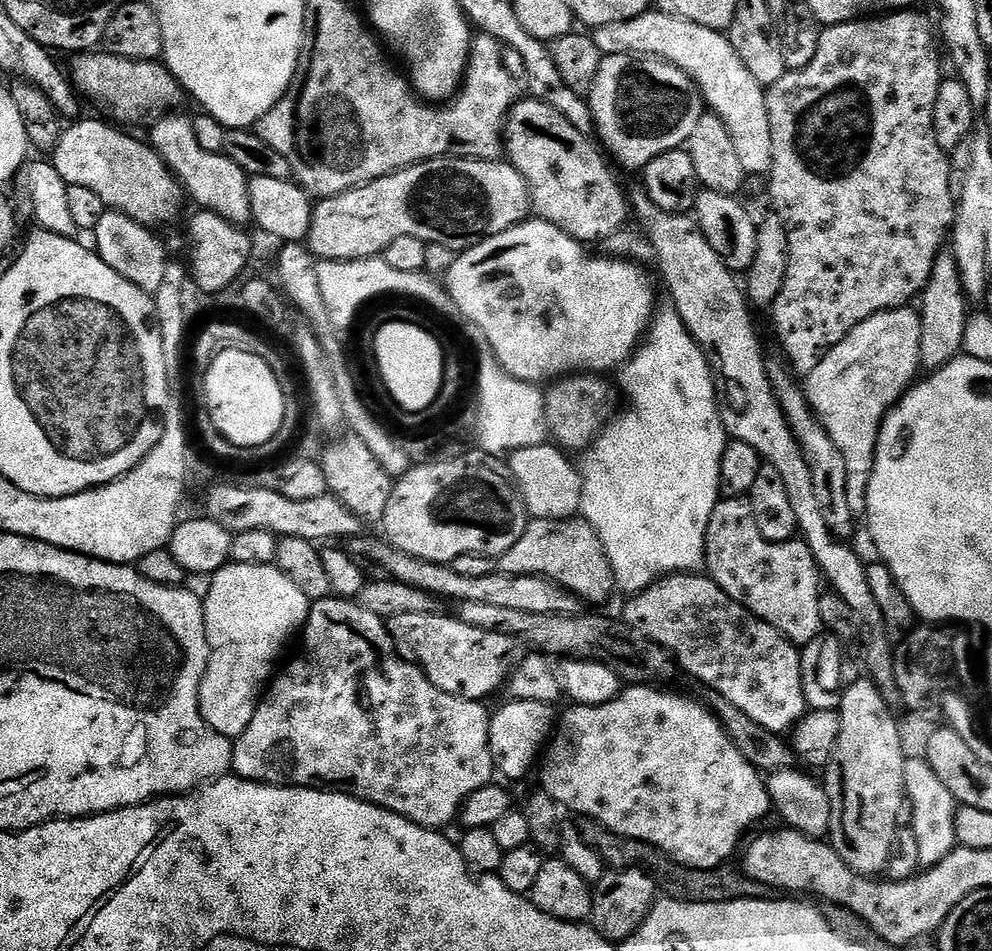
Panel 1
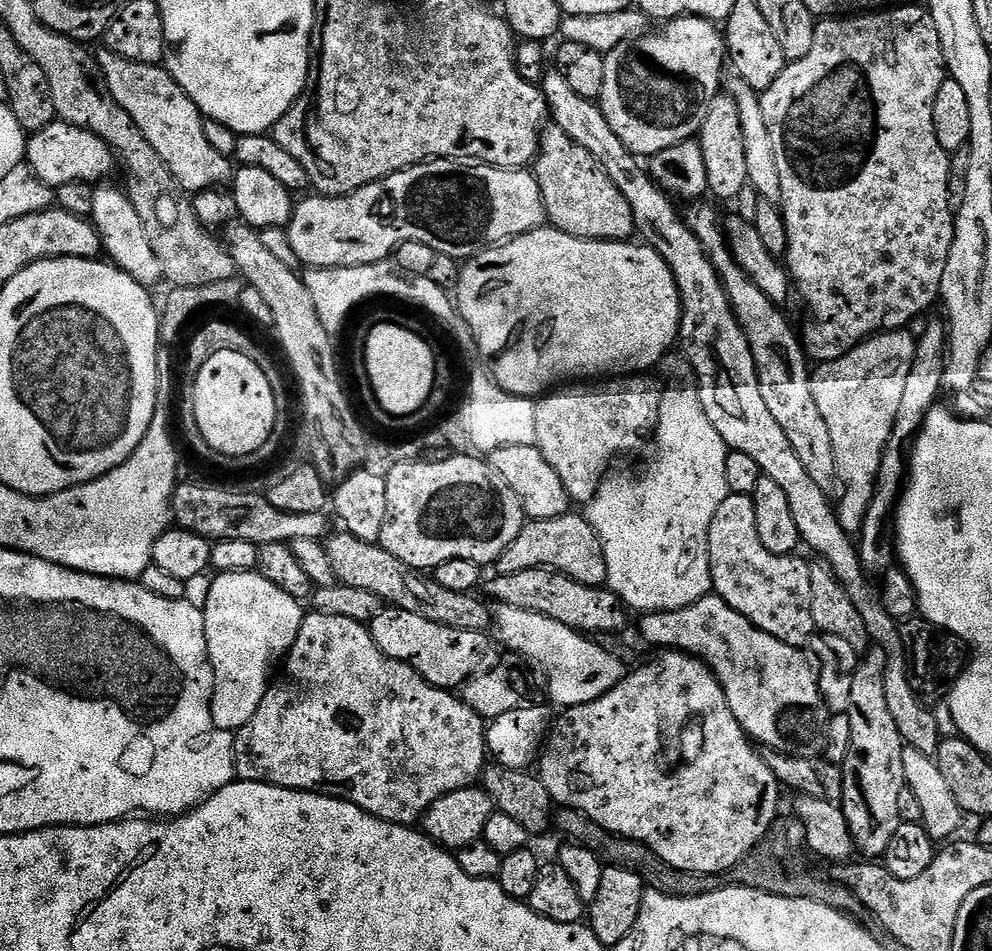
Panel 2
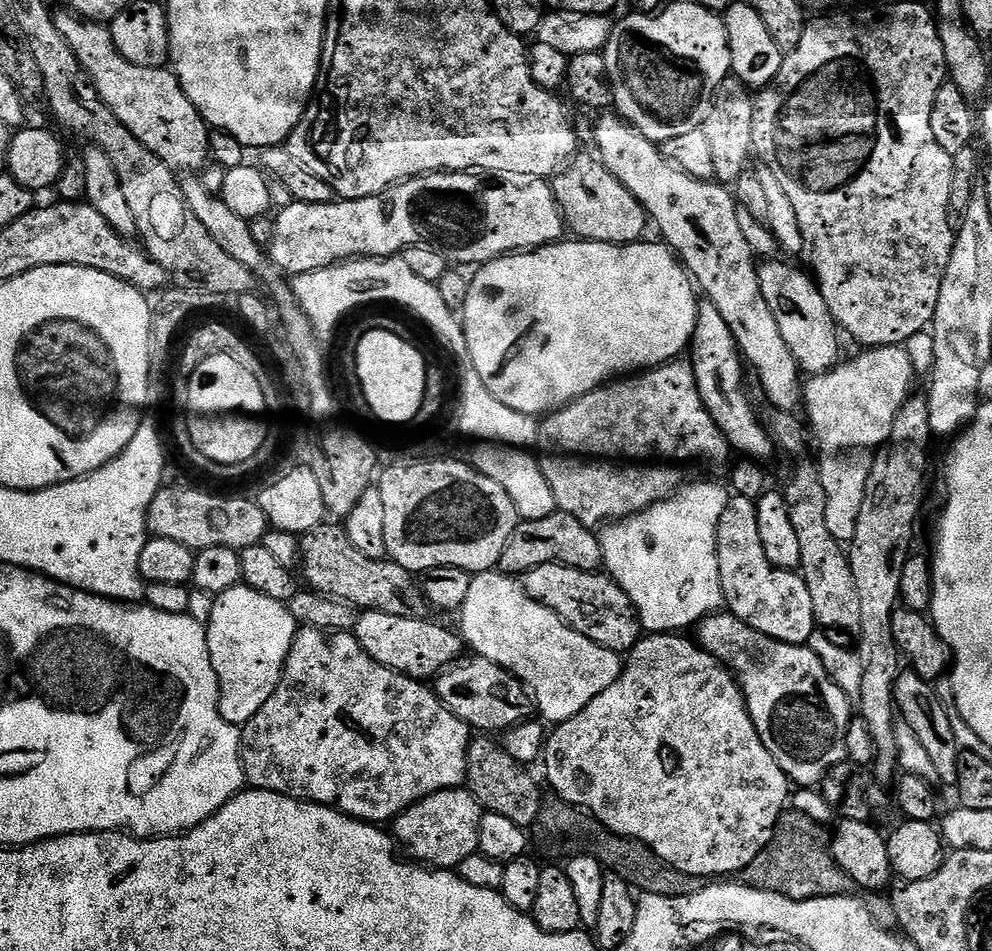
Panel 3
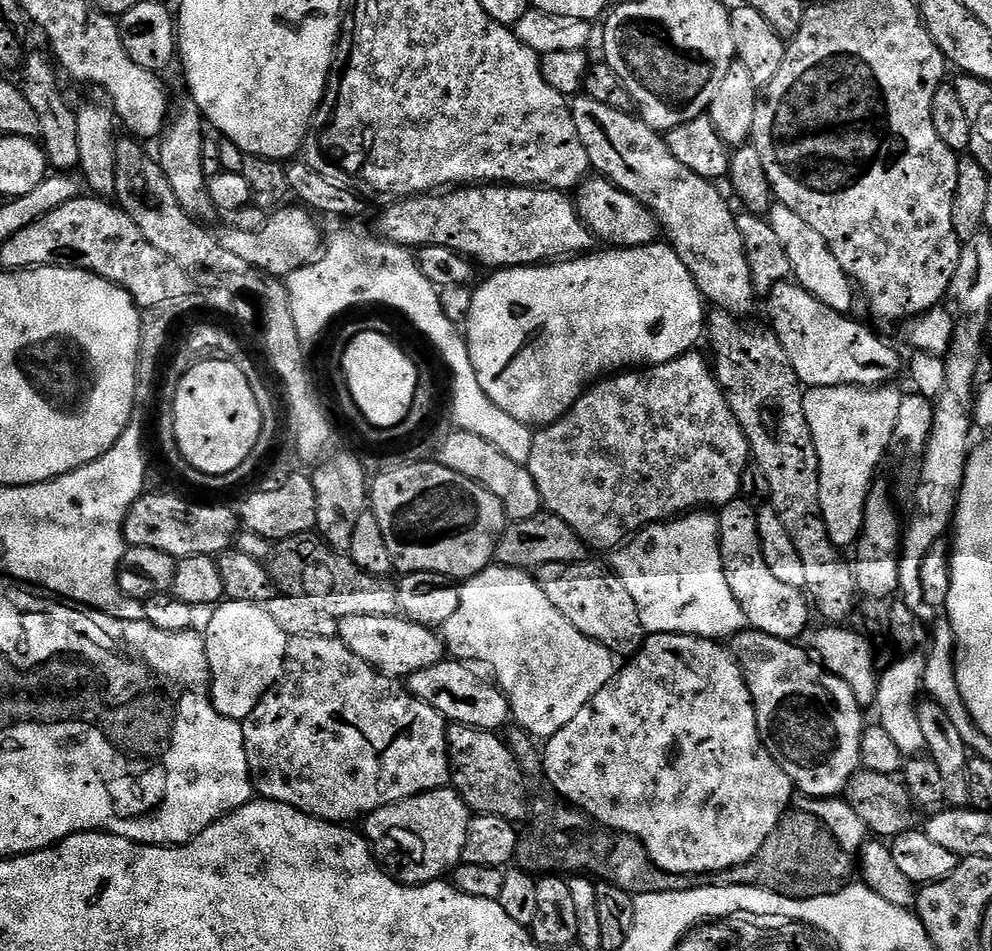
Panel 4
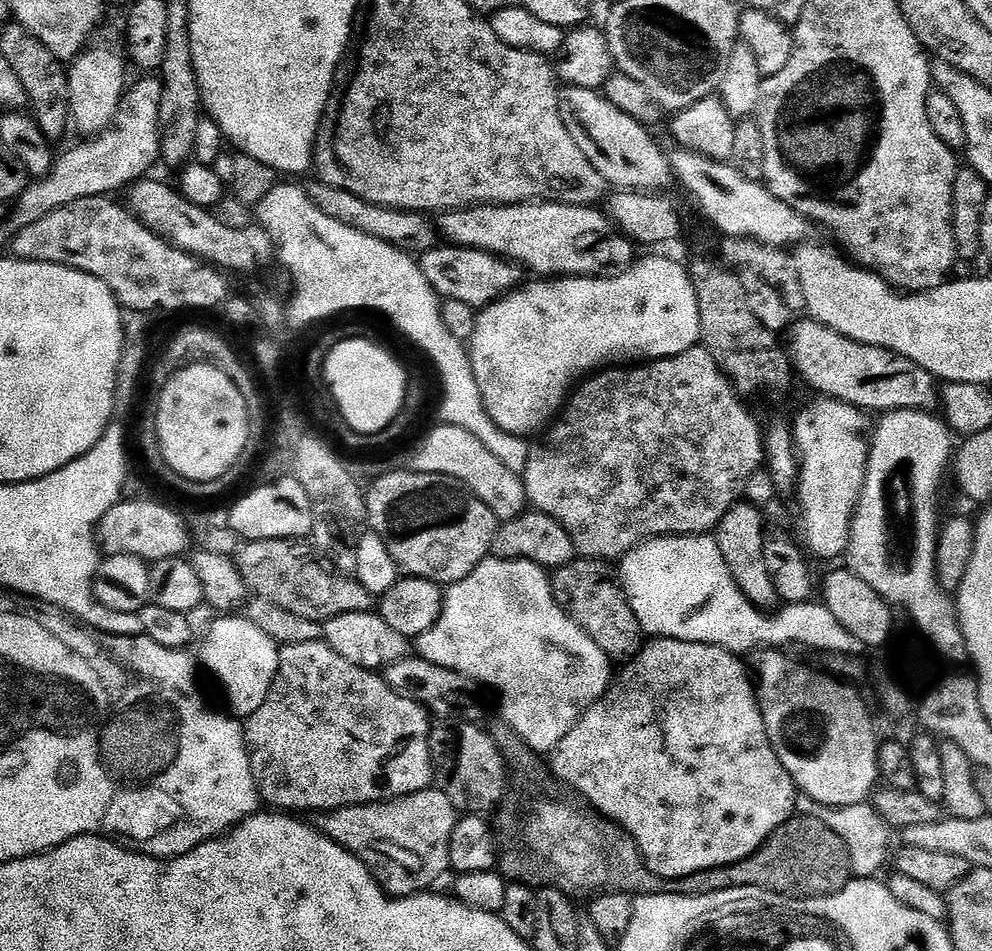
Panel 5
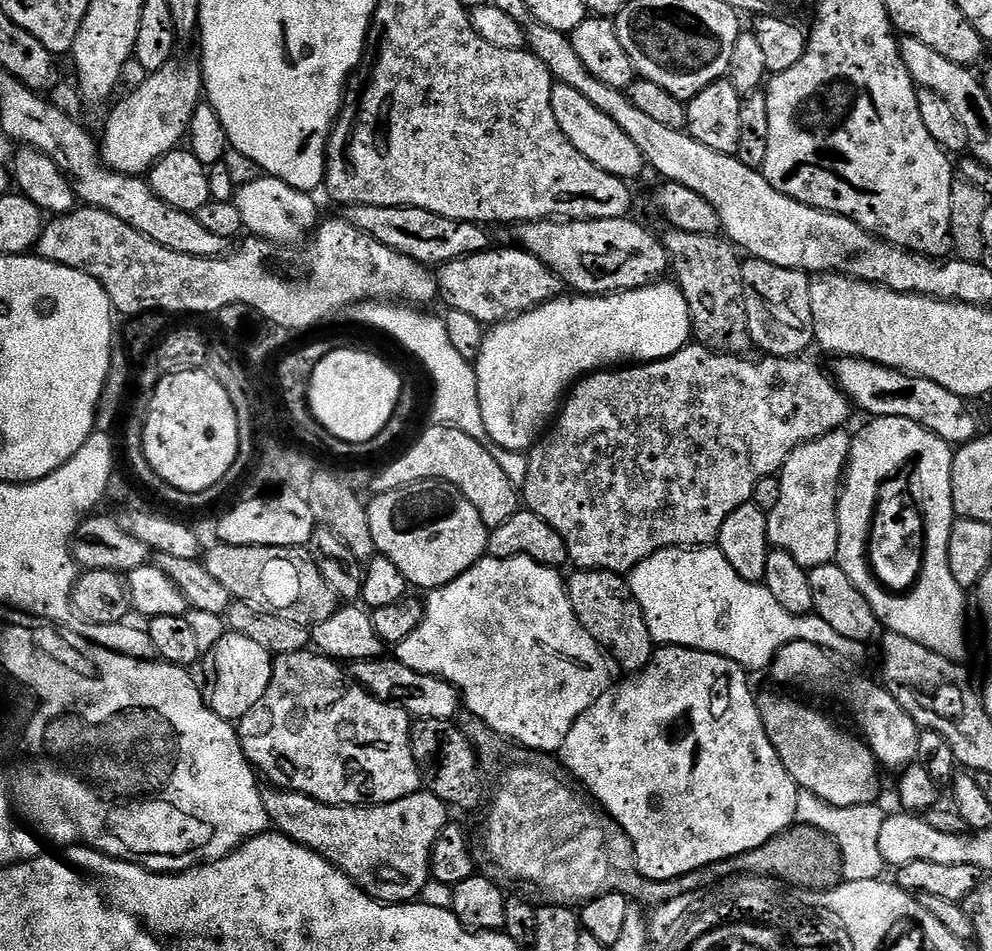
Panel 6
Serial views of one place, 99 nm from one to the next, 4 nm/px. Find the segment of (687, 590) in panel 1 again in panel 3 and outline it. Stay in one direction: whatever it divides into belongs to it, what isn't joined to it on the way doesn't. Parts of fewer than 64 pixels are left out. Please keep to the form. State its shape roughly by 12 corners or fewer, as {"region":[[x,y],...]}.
{"region":[[731,614],[694,639],[736,677],[762,746],[815,789],[854,704],[811,646]]}

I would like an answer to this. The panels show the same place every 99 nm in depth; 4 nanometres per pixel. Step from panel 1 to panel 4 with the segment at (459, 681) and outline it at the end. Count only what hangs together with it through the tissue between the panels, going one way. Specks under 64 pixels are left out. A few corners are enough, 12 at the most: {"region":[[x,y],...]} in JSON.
{"region":[[351,616],[338,638],[374,671],[410,677],[439,664],[433,629],[395,616]]}

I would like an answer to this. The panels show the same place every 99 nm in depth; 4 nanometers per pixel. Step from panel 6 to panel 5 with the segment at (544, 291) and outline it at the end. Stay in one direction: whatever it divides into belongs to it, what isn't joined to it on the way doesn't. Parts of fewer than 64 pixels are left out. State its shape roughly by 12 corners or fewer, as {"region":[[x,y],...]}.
{"region":[[477,248],[419,253],[444,300],[477,310],[522,284],[519,264]]}

